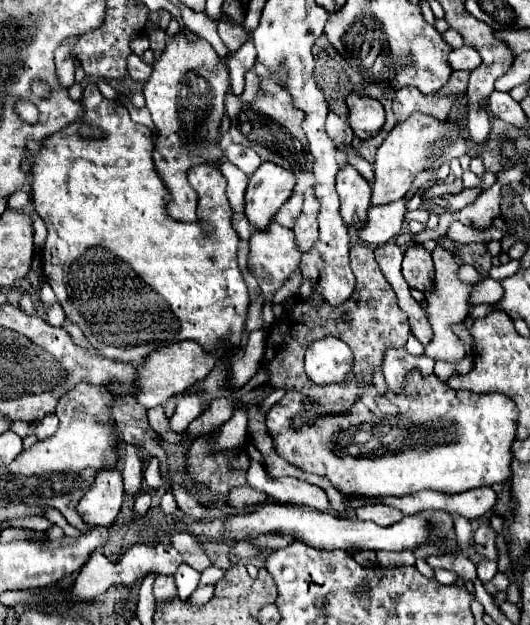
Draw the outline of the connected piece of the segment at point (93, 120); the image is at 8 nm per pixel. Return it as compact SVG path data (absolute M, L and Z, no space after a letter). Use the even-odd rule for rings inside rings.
M92 82L86 86L81 102L86 107L82 118L46 138L30 158L34 210L48 226L42 272L54 288L66 318L84 332L100 356L120 362L142 362L150 350L182 340L194 340L206 350L238 348L250 300L236 262L240 238L230 226L232 210L226 198L226 178L208 164L192 168L188 180L200 196L198 220L174 220L166 210L170 196L152 160L152 130L132 122L128 110L120 114L120 104L106 100ZM83 123L102 128L108 136L104 140L84 140L78 134ZM202 222L216 228L214 236L202 234Z

